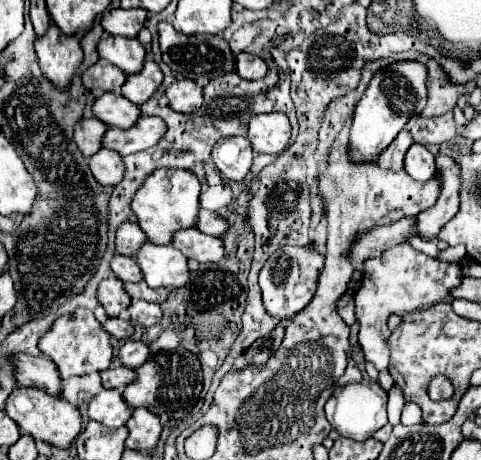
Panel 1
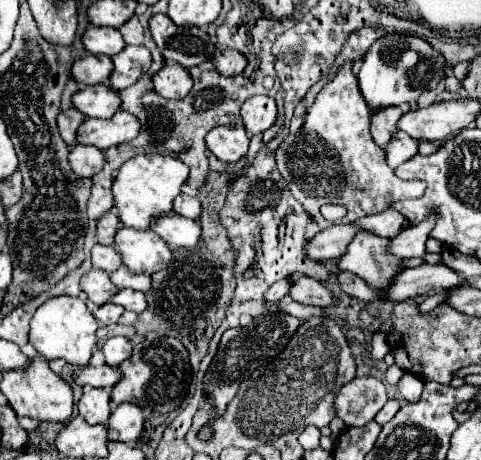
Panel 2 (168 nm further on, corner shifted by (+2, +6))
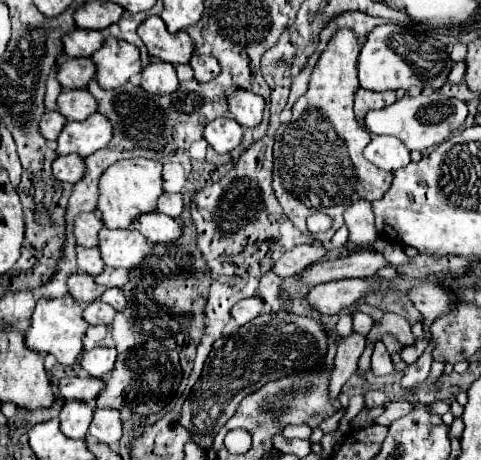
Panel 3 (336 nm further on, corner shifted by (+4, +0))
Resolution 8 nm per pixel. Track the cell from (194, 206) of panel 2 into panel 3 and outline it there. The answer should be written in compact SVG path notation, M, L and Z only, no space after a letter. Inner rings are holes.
M164 193L158 199L158 211L166 213L174 219L178 219L182 215L182 209L184 209L184 199L180 193Z

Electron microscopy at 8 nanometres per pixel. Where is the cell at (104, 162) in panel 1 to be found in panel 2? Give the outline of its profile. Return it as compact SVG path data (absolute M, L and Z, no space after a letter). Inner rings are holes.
M74 145L68 153L68 163L78 177L92 177L102 169L104 155L92 145Z

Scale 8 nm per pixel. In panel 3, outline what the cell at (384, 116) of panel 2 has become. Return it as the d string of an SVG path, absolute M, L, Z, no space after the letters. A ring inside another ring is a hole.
M358 89L358 91L356 91L356 103L354 103L356 119L360 121L362 127L366 127L366 125L364 125L366 111L376 111L376 109L388 107L388 105L394 103L394 101L396 101L396 93L394 93L394 91L374 93L374 91L366 91L366 89Z

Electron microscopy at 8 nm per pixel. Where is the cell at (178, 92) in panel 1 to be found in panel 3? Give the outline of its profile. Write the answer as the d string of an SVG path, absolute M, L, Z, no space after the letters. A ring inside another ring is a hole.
M150 63L142 69L142 89L150 95L170 95L178 89L176 69L170 63Z

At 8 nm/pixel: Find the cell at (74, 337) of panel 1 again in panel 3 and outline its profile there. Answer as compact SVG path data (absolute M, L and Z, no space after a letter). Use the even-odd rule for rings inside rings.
M72 297L40 299L36 303L34 315L32 315L32 325L30 325L30 331L26 337L26 345L42 355L50 353L58 359L60 365L70 367L76 363L78 355L82 353L82 339L84 339L88 327L90 325L86 325L86 319L82 319L82 307Z

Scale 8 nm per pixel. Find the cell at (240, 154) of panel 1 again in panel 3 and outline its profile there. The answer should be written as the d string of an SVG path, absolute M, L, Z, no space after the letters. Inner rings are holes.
M218 117L206 125L204 139L216 153L224 155L242 143L242 127L230 117Z

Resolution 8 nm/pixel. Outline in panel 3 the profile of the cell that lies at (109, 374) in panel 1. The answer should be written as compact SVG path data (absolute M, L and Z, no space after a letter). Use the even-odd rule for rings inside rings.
M90 375L82 377L64 377L60 379L60 397L66 401L70 399L82 399L82 401L96 401L98 391L102 391L104 383L102 379L94 379Z

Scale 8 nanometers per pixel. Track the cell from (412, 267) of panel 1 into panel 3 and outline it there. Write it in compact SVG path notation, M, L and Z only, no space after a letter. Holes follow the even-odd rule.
M356 201L344 213L346 225L350 229L348 241L356 247L372 247L376 241L376 227L374 227L374 213L368 201Z

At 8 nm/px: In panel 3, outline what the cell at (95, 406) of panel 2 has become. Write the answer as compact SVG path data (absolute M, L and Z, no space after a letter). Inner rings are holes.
M72 399L64 405L60 413L60 429L70 439L82 439L88 433L92 417L94 417L92 405L78 403L78 399Z

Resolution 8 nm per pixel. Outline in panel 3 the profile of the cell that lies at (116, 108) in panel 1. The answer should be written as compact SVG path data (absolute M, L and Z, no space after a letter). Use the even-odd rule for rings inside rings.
M72 89L60 93L58 109L68 121L82 121L98 111L98 101L86 89Z

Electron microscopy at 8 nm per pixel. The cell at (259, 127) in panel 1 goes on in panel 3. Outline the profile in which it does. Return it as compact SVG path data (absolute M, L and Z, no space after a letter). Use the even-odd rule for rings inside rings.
M240 89L240 91L232 91L228 95L228 103L230 103L230 111L232 111L234 119L242 127L260 125L260 121L264 117L264 107L266 107L266 101L260 95Z

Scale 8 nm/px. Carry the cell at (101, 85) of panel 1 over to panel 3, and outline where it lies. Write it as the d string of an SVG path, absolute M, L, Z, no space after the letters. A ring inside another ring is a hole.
M66 59L58 69L58 81L64 89L84 89L96 77L92 59Z

